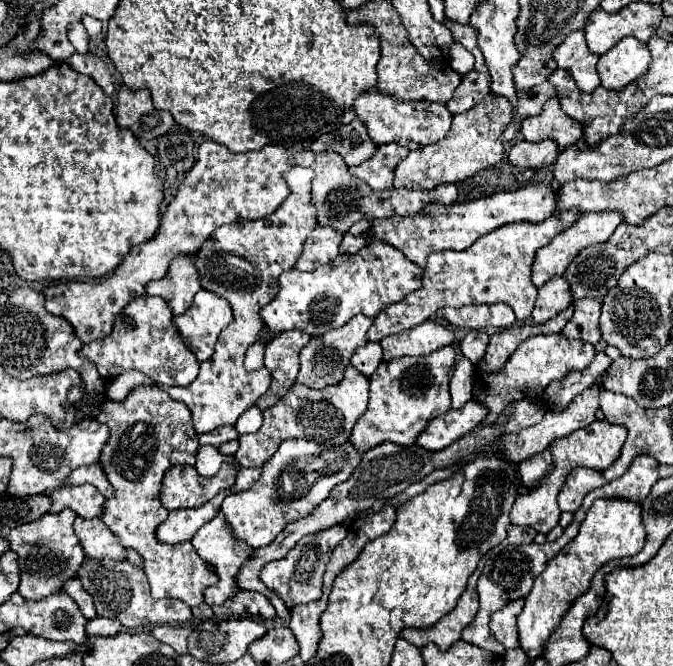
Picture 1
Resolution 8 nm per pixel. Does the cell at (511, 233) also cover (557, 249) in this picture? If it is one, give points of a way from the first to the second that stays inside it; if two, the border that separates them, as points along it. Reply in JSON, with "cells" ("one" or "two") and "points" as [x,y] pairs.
{"cells":"two","points":[[537,289],[533,281],[531,281],[531,269],[535,253],[540,248],[547,246],[558,234],[574,225],[574,222],[577,222],[581,215]]}

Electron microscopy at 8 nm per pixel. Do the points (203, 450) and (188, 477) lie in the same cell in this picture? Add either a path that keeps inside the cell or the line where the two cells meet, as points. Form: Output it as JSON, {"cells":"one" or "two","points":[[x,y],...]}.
{"cells":"two","points":[[194,465],[198,474],[205,478],[212,478],[220,470],[224,462],[229,462],[238,468]]}

